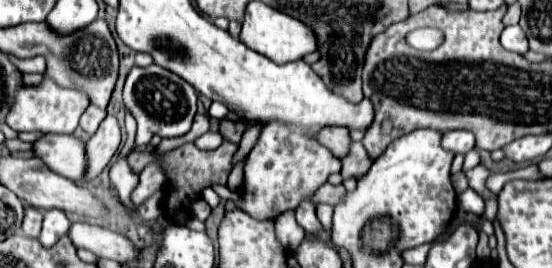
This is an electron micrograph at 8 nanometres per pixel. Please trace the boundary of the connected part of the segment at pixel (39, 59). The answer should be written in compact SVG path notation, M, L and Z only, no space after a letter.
M36 56L32 60L18 60L16 66L18 66L20 72L40 72L40 74L44 74L46 60L44 60L44 56Z

